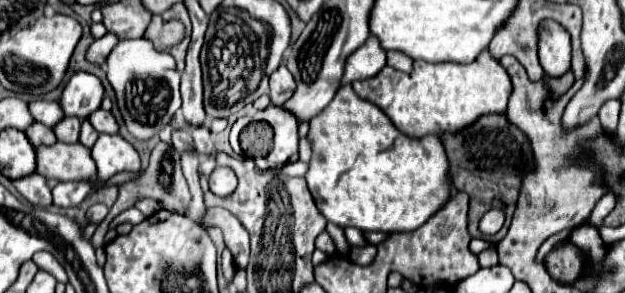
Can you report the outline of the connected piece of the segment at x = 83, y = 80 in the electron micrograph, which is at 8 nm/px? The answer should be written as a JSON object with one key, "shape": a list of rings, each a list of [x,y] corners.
{"shape":[[[77,71],[67,81],[61,93],[61,109],[65,115],[75,115],[79,119],[87,119],[95,109],[101,107],[103,99],[101,81],[85,71]]]}

